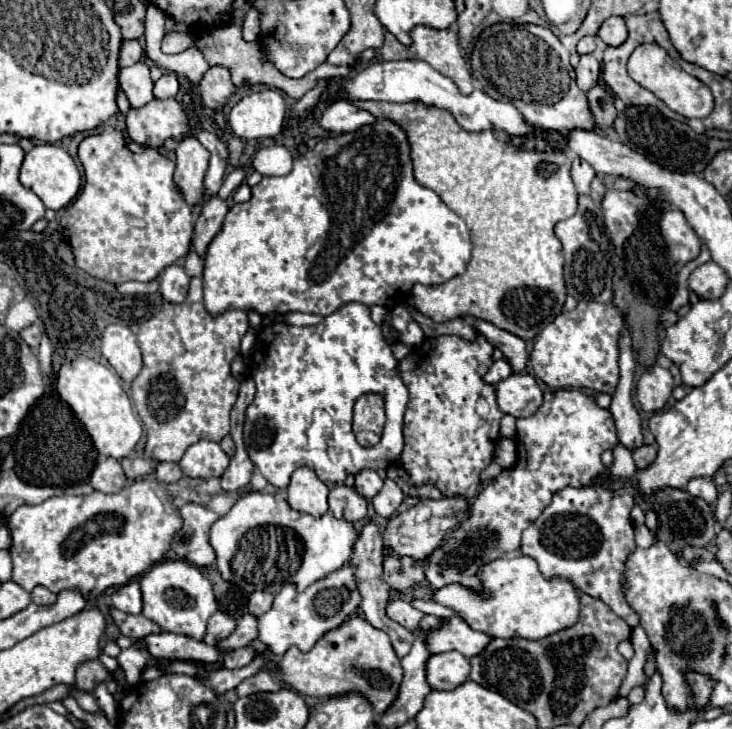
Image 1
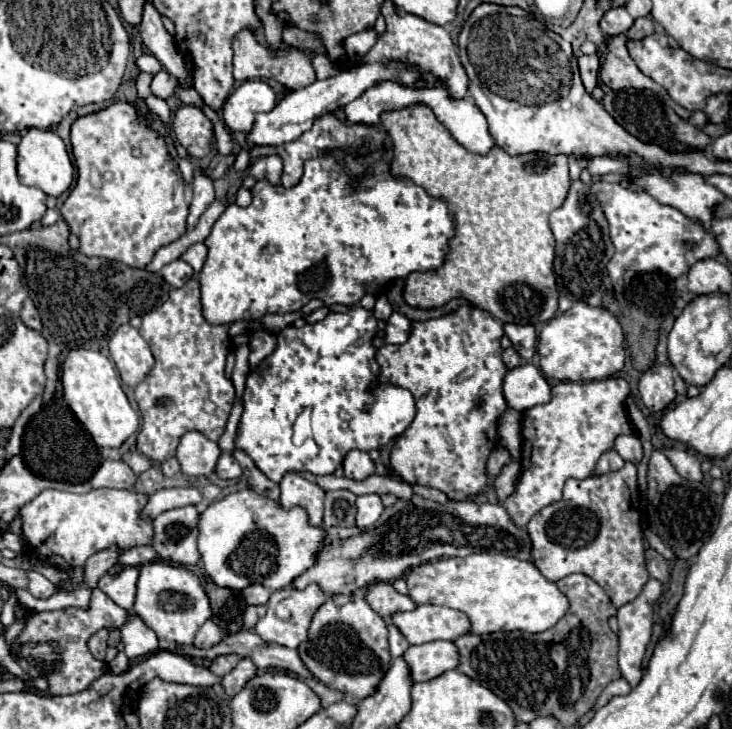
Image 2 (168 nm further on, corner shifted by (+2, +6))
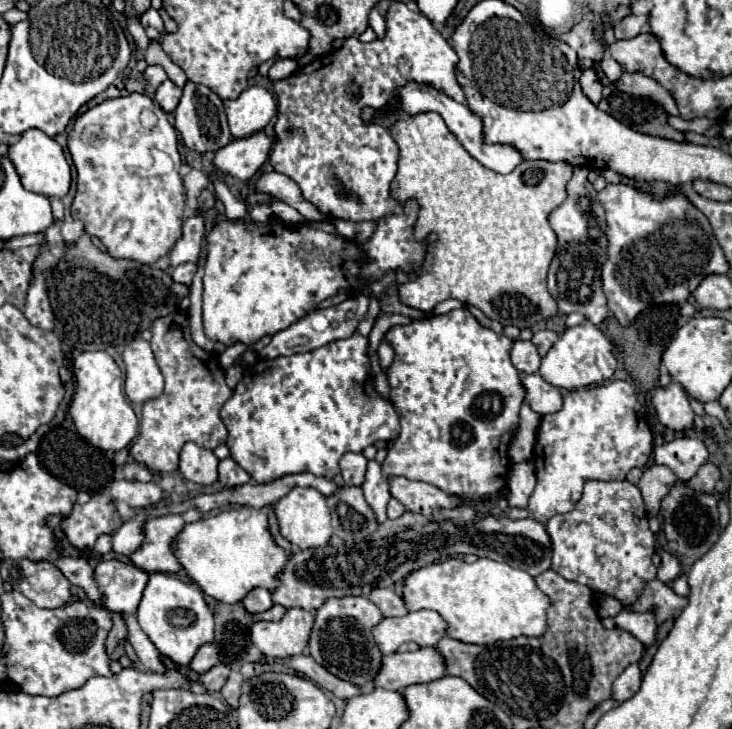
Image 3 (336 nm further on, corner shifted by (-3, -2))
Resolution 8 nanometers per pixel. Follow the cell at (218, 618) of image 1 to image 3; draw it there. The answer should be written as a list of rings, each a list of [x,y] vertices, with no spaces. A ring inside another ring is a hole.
[[[205,643],[193,657],[191,661],[191,669],[199,675],[203,675],[205,671],[209,671],[211,667],[215,667],[219,663],[219,653],[215,651],[215,645],[213,643]]]

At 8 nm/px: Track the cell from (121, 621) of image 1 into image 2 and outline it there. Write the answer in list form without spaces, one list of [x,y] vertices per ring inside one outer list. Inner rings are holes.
[[[98,587],[92,591],[90,597],[90,605],[88,609],[78,609],[78,607],[66,607],[66,609],[58,609],[58,611],[28,611],[26,607],[22,607],[20,603],[16,603],[14,607],[14,615],[16,619],[24,619],[24,629],[22,633],[10,643],[20,667],[24,669],[24,673],[28,677],[44,677],[48,681],[48,693],[50,695],[72,695],[72,693],[80,693],[84,691],[94,679],[98,679],[100,675],[106,673],[106,663],[96,663],[96,659],[92,657],[92,653],[88,651],[88,639],[90,635],[94,635],[96,631],[100,631],[102,627],[122,627],[128,611],[118,607],[110,597],[106,597]],[[36,643],[46,643],[56,647],[58,655],[60,655],[60,663],[52,663],[48,669],[44,669],[42,661],[28,661],[22,659],[20,655],[20,645],[36,645]]]

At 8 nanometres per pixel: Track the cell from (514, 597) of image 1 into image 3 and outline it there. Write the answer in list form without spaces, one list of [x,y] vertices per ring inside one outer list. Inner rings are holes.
[[[447,559],[421,567],[407,575],[403,601],[409,611],[437,611],[449,625],[449,637],[477,645],[521,635],[541,637],[547,631],[547,607],[551,607],[551,597],[539,591],[535,579],[527,571],[491,559],[477,559],[475,563]]]

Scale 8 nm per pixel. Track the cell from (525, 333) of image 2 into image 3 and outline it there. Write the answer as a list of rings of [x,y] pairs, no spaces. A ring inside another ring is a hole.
[[[539,329],[539,331],[535,331],[533,333],[533,337],[531,337],[531,343],[535,343],[535,347],[537,347],[537,351],[539,351],[539,355],[543,357],[543,355],[547,355],[547,351],[551,349],[551,345],[557,341],[557,333],[555,331],[549,331],[549,329]]]

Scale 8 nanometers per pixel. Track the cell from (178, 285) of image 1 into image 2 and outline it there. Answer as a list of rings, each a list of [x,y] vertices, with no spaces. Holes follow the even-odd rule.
[[[176,259],[176,261],[168,263],[168,265],[164,265],[160,273],[172,287],[182,287],[192,277],[192,267],[186,261]]]

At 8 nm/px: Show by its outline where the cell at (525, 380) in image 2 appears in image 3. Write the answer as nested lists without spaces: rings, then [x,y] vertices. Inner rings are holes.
[[[539,373],[525,375],[521,379],[521,385],[525,389],[525,403],[529,403],[529,407],[535,413],[547,415],[547,413],[557,413],[561,409],[563,405],[561,391],[549,385]]]

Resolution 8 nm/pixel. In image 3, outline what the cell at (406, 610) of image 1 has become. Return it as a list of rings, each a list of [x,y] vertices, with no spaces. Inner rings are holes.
[[[391,587],[389,589],[375,589],[375,591],[371,591],[369,599],[381,609],[381,613],[385,617],[403,617],[403,615],[409,613],[405,609],[403,599]]]

